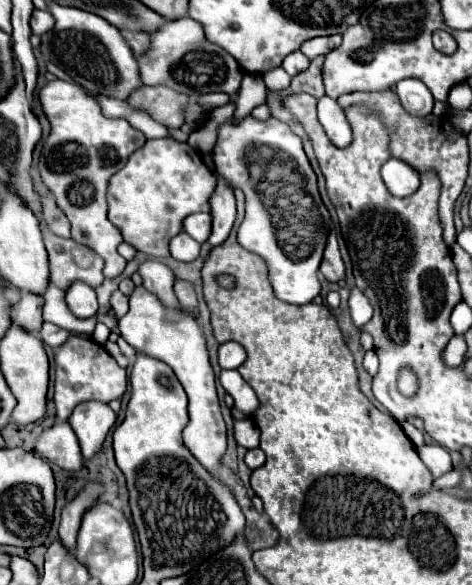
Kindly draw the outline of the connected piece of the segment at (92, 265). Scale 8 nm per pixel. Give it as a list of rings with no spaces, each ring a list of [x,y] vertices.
[[[51,232],[43,234],[45,248],[49,252],[49,266],[51,266],[51,282],[63,290],[71,286],[75,280],[83,280],[89,286],[97,288],[103,282],[103,260],[87,250],[85,246],[77,244],[75,240],[59,238]]]

